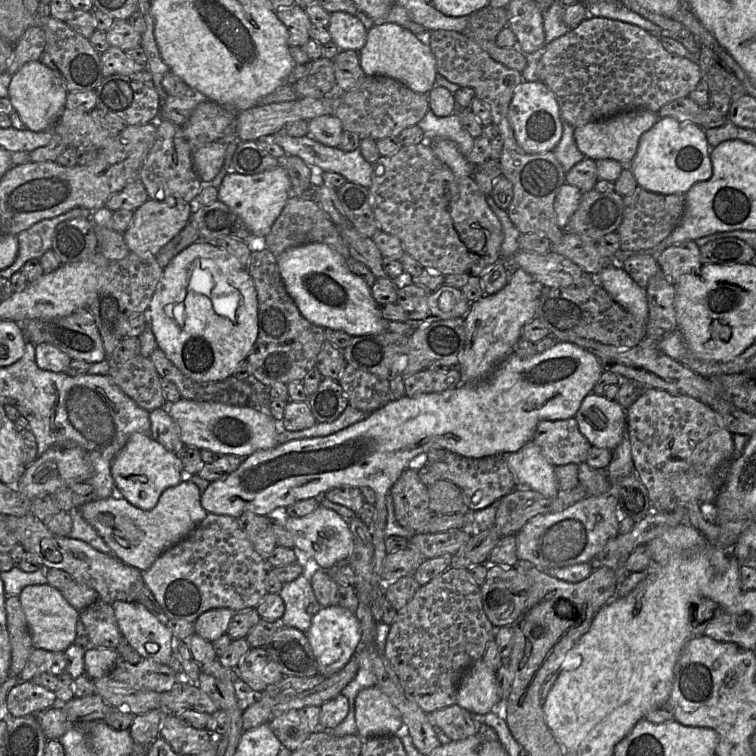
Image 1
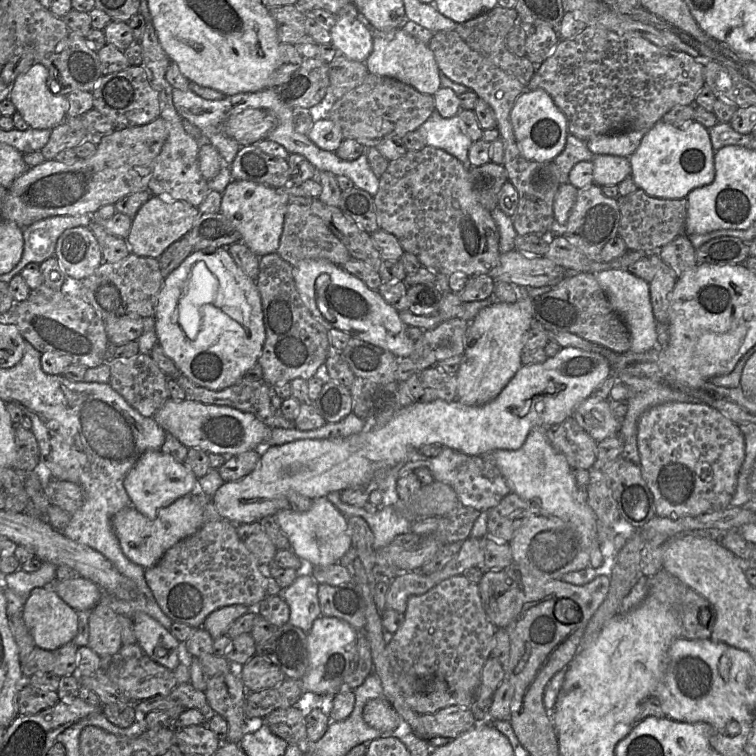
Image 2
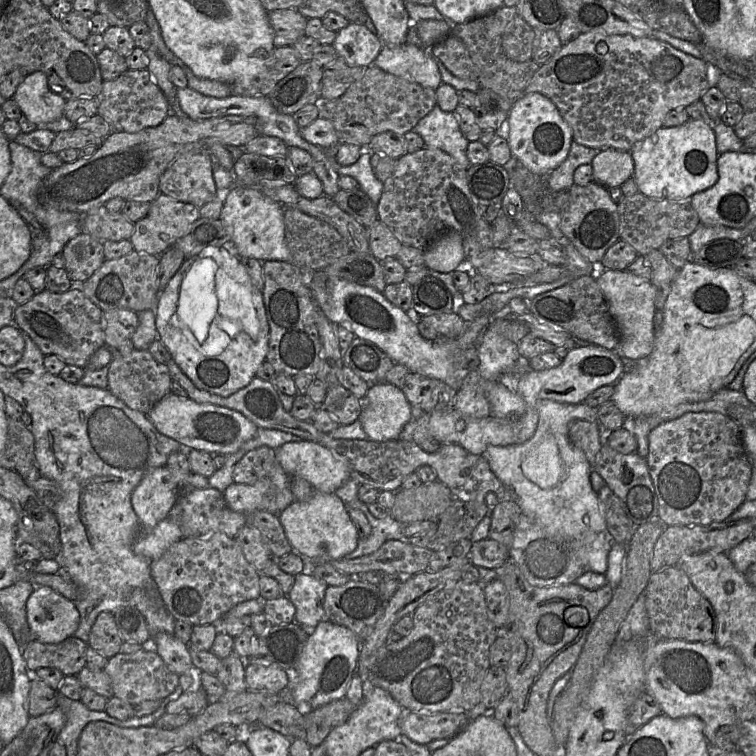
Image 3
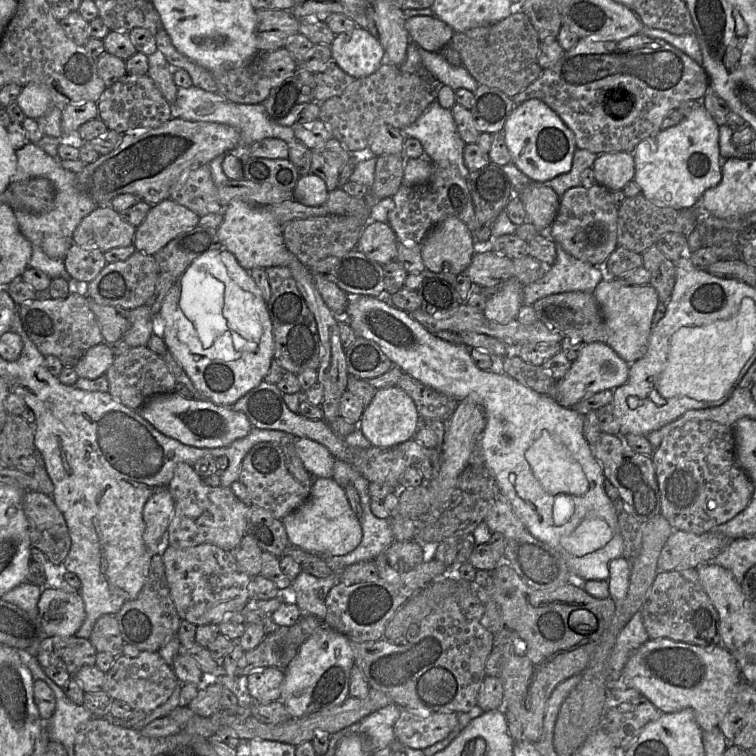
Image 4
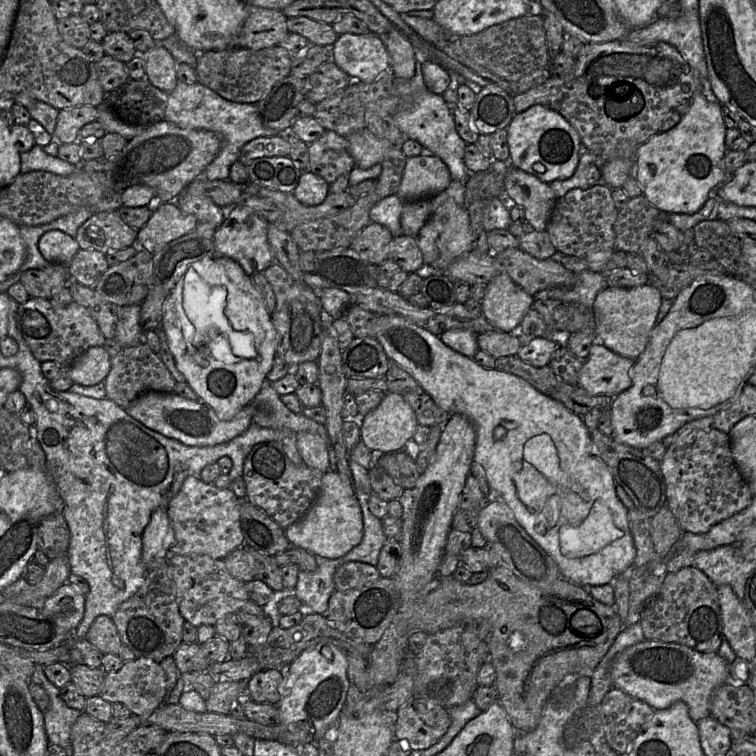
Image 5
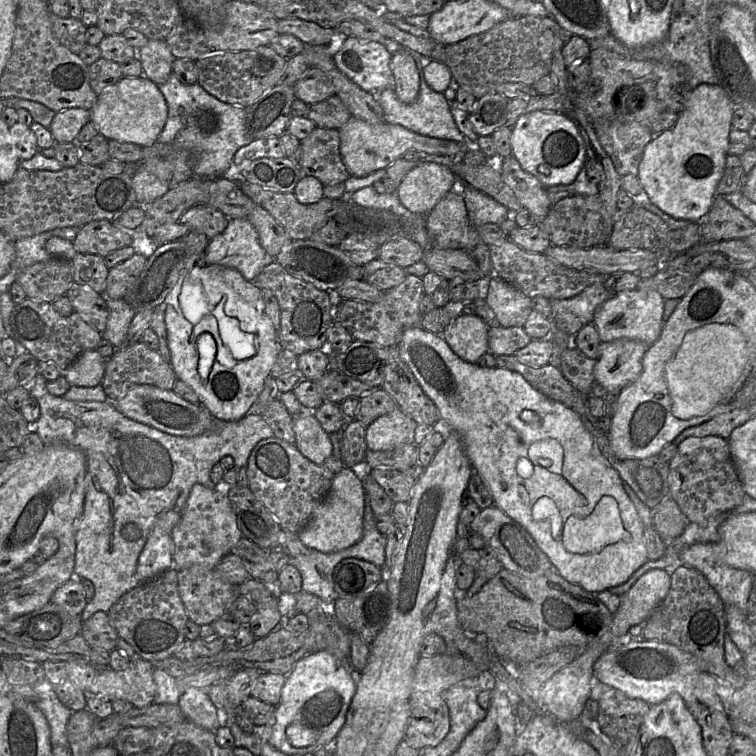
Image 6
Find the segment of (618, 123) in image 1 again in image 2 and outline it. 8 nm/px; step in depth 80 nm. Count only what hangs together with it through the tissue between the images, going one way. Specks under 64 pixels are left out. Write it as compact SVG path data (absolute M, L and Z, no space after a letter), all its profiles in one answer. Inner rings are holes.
M629 130L599 135L587 140L586 145L594 155L610 154L629 157L637 149L646 132Z

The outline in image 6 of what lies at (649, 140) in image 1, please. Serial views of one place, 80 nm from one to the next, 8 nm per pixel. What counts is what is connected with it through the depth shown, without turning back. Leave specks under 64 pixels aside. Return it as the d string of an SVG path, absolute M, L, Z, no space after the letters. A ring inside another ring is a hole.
M700 84L685 95L685 108L674 127L653 135L646 145L637 178L652 204L676 219L701 224L723 176L735 105L720 85Z

